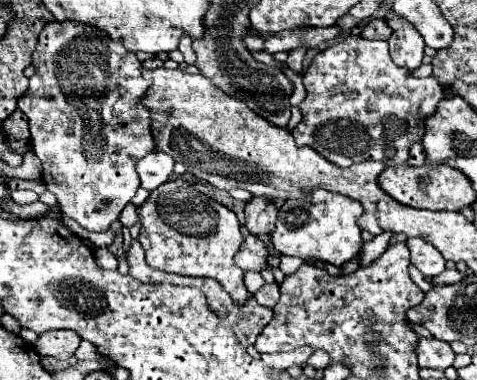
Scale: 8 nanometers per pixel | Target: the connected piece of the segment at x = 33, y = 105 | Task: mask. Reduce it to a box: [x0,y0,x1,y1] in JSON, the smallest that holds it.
[19,21,155,231]

